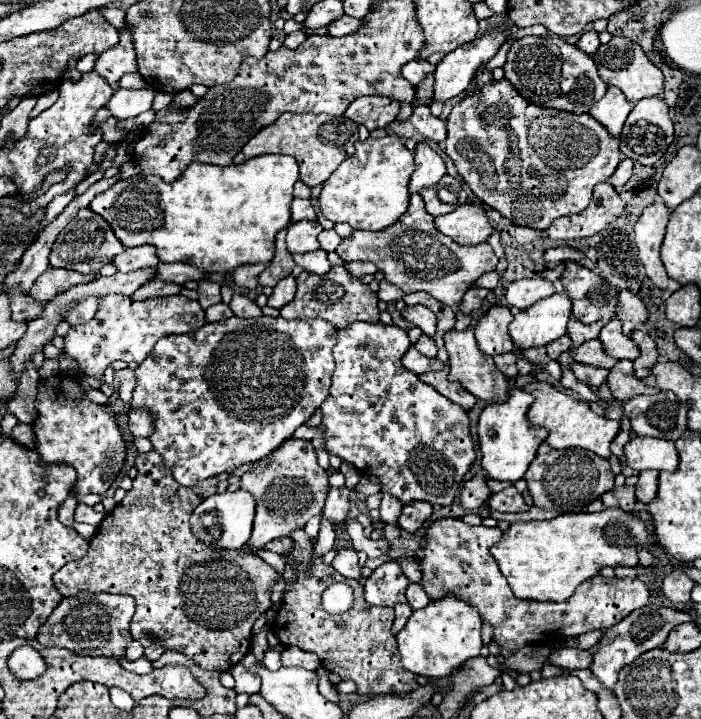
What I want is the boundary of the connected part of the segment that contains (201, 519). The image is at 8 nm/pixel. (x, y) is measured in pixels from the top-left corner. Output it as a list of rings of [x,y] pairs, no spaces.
[[[238,489],[238,491],[216,493],[216,495],[204,499],[194,509],[190,523],[192,523],[192,531],[196,531],[196,537],[200,537],[204,543],[224,547],[224,549],[240,549],[250,539],[254,513],[256,513],[256,499],[248,491]]]

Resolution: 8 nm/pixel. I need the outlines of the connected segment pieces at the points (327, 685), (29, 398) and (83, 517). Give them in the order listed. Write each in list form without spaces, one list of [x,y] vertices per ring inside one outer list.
[[[318,667],[316,669],[316,673],[320,675],[320,693],[326,697],[326,699],[330,699],[330,701],[336,701],[338,703],[338,693],[334,691],[334,687],[332,687],[332,683],[328,681],[328,677],[326,677],[326,671],[328,669],[324,669],[324,667]]]
[[[28,361],[28,365],[24,367],[24,375],[20,377],[18,391],[16,391],[14,399],[8,401],[8,411],[22,423],[32,423],[32,419],[36,417],[34,399],[36,399],[38,381],[40,381],[38,369],[34,367],[32,361]]]
[[[78,503],[76,511],[74,511],[74,519],[78,523],[90,523],[90,525],[100,525],[100,521],[106,517],[106,513],[96,513],[92,507],[84,505],[84,503]]]

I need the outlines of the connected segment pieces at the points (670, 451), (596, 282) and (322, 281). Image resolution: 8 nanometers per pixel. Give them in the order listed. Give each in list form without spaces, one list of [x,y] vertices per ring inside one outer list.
[[[632,437],[624,445],[626,461],[632,469],[656,469],[656,471],[676,471],[678,451],[668,439],[654,437]]]
[[[574,261],[566,263],[562,283],[574,303],[572,315],[582,323],[612,319],[618,307],[618,289],[608,285],[596,271]]]
[[[332,265],[332,269],[326,275],[314,275],[302,271],[298,277],[298,291],[292,303],[280,309],[280,315],[284,319],[302,319],[302,317],[320,317],[332,323],[336,329],[344,329],[356,321],[378,321],[378,295],[370,291],[366,283],[362,283],[358,277],[350,275],[346,265]]]

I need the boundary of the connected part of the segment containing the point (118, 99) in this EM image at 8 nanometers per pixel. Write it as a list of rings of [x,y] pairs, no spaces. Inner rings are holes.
[[[118,89],[104,105],[116,119],[132,119],[152,107],[154,89]]]

